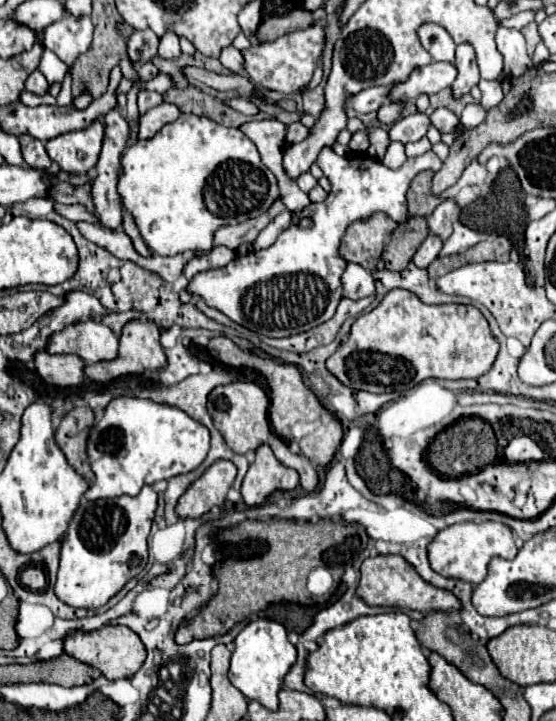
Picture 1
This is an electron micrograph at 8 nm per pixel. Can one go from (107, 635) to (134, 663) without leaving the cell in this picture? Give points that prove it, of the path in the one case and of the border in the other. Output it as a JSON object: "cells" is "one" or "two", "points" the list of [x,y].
{"cells":"one","points":[[126,648]]}

